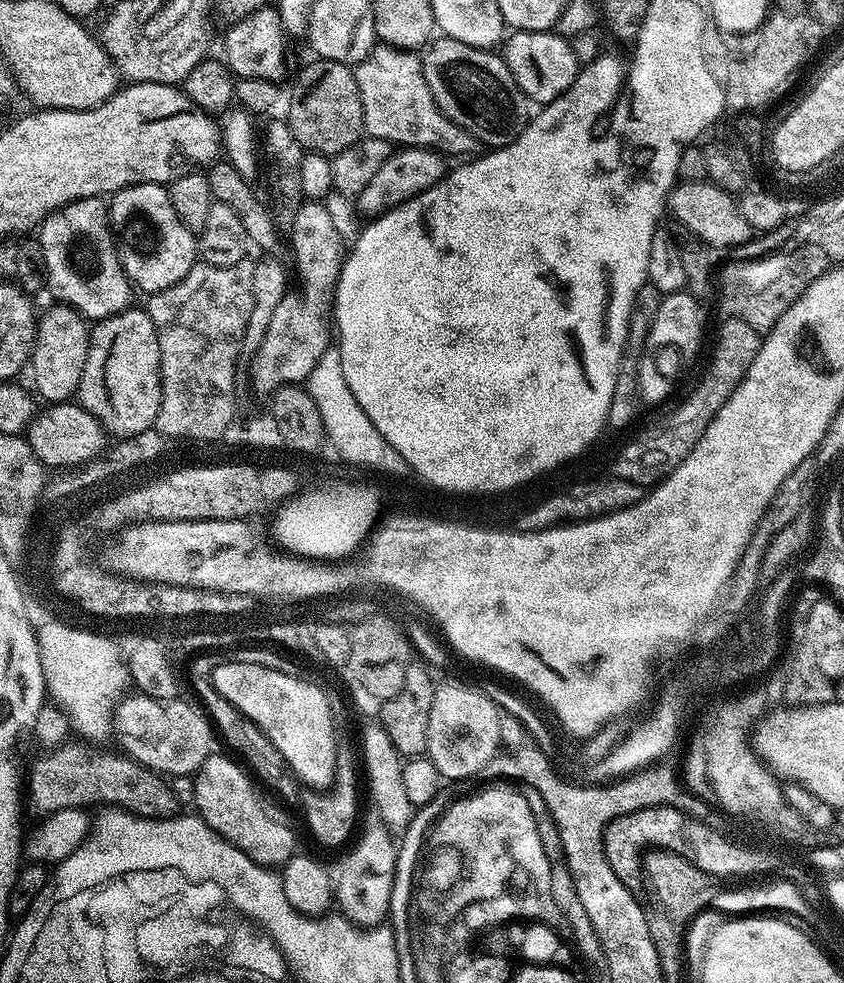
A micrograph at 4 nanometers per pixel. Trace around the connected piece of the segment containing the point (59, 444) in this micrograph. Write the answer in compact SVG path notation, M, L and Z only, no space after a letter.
M52 402L37 411L26 429L30 450L44 464L45 469L75 470L94 461L105 451L104 428L85 408L76 402Z

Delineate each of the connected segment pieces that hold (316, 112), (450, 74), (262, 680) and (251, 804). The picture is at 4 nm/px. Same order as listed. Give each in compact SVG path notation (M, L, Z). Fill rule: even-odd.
M312 58L312 61L301 70L287 93L286 119L294 138L309 152L317 152L329 158L337 156L342 150L354 146L365 135L362 94L358 90L356 73L349 65L333 60Z
M441 35L427 45L422 59L426 86L430 86L430 94L434 94L442 114L462 126L481 145L504 148L522 134L530 119L530 101L518 82L514 82L503 55Z
M224 662L214 670L213 686L237 708L244 720L264 733L290 772L292 767L291 775L297 781L312 790L327 790L335 784L338 728L328 696L319 683L300 680L262 665Z
M213 754L202 762L200 771L195 773L196 803L199 819L205 820L226 842L230 842L242 854L246 854L262 868L279 869L297 855L296 836L288 824L279 824L264 809L252 780L232 760Z

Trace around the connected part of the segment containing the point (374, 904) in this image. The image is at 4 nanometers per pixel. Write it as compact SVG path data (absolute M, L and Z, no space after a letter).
M373 822L362 832L359 833L360 841L358 836L355 843L347 849L348 857L341 862L340 873L335 873L334 904L349 922L361 930L367 930L381 927L389 919L398 844L388 829L379 822Z

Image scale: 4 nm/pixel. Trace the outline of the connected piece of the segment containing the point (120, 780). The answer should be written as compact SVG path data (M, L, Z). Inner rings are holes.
M65 742L47 754L26 776L26 800L40 814L57 812L60 808L84 808L88 804L113 806L143 816L145 820L170 820L179 817L182 805L174 798L171 783L161 773L153 772L145 764L127 755L114 756L104 752L91 752L85 743Z

